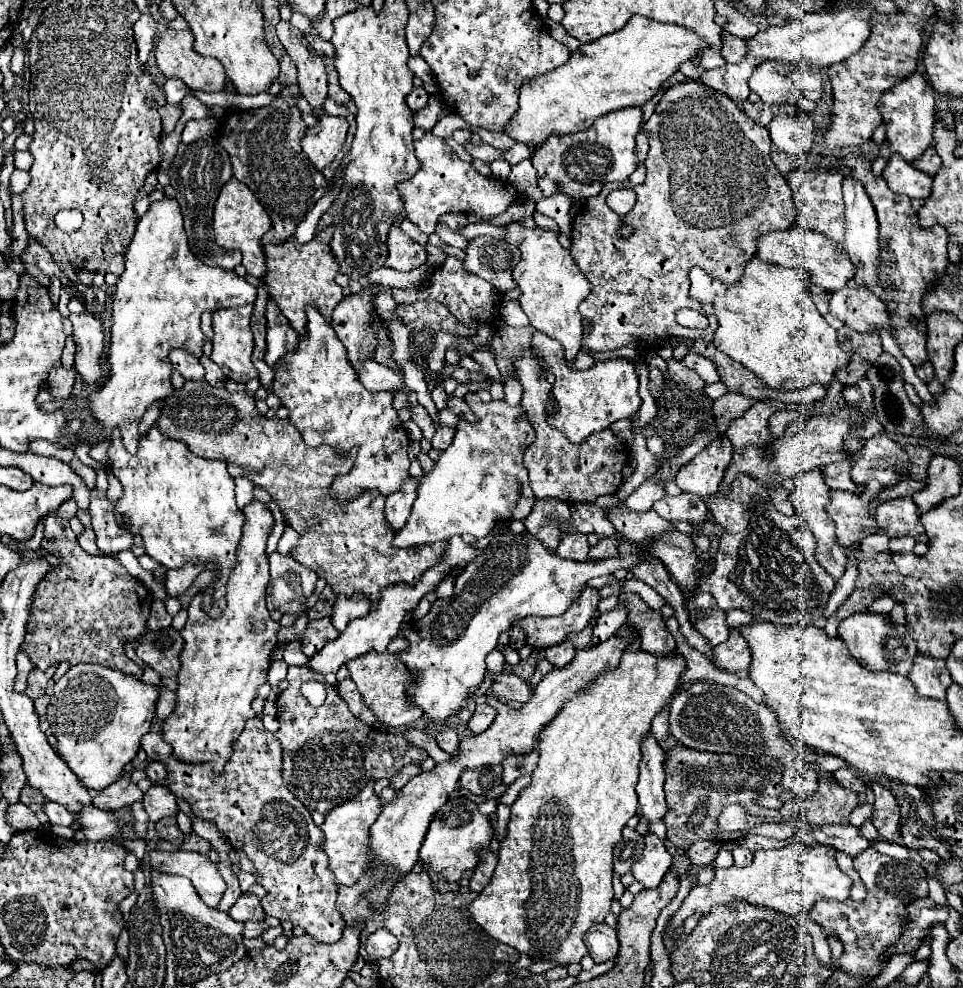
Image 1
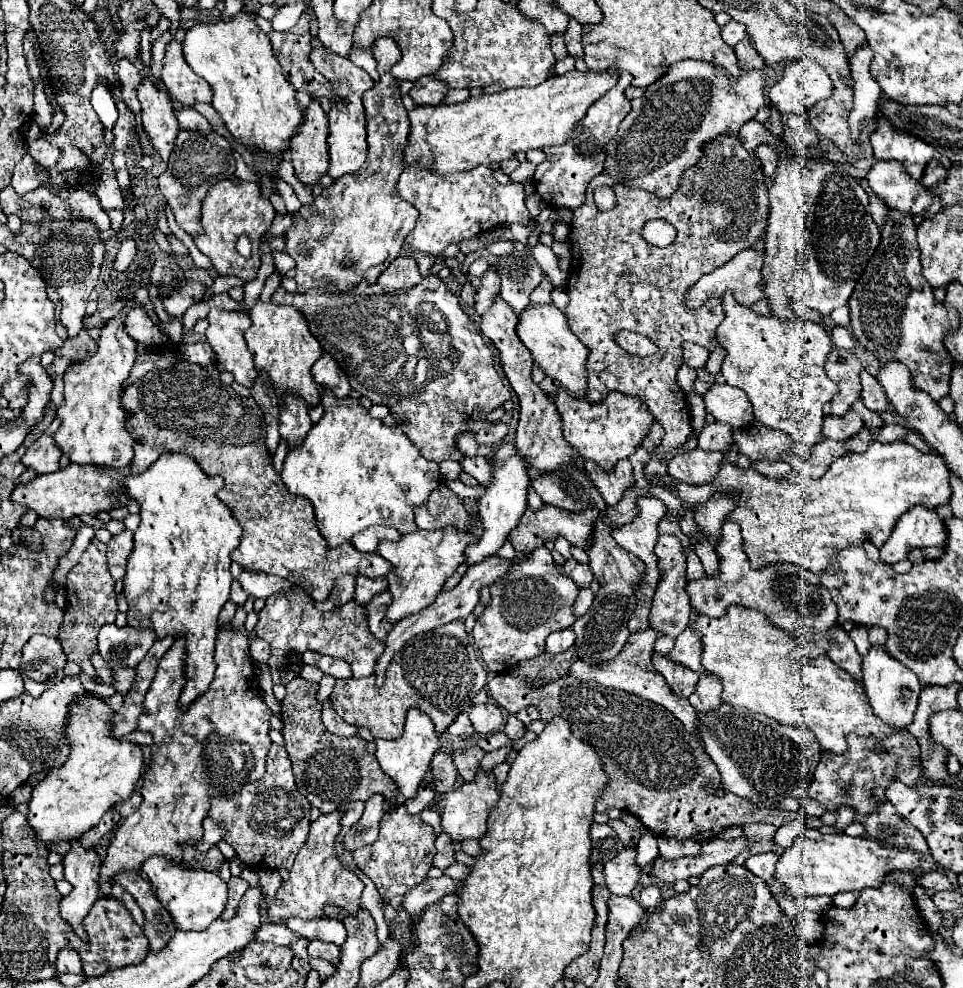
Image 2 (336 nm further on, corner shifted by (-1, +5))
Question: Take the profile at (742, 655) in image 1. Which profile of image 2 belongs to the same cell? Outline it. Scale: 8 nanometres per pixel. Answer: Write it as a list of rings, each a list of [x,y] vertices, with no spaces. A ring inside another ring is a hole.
[[[702,674],[698,680],[698,686],[694,694],[690,694],[690,704],[696,708],[696,712],[708,712],[720,706],[720,694],[722,694],[722,682],[718,678],[710,678],[710,674]]]

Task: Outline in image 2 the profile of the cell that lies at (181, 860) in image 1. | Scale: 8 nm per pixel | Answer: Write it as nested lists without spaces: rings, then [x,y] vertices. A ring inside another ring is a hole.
[[[156,854],[142,864],[142,872],[154,884],[158,900],[172,914],[178,930],[206,930],[222,914],[228,902],[226,882],[214,872],[206,872],[202,868],[192,870],[184,862],[174,862],[172,858]]]

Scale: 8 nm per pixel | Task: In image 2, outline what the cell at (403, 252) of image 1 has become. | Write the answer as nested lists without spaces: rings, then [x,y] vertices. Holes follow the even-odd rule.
[[[396,258],[378,278],[386,290],[400,290],[416,286],[422,280],[418,264],[412,258]]]

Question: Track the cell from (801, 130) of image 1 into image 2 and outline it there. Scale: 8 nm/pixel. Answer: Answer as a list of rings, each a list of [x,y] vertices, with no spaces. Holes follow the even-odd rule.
[[[760,144],[754,154],[758,154],[758,158],[762,160],[762,170],[764,170],[764,174],[766,174],[766,176],[774,176],[776,168],[778,168],[778,160],[780,160],[778,152],[776,152],[770,144]]]

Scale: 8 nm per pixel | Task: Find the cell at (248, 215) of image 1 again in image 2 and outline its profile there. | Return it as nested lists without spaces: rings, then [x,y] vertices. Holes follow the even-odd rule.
[[[222,180],[212,186],[208,192],[206,200],[202,202],[202,226],[204,226],[204,238],[194,238],[198,250],[206,254],[216,270],[222,276],[238,276],[244,282],[250,282],[256,278],[258,268],[260,268],[260,256],[258,256],[258,246],[266,230],[270,228],[272,220],[276,216],[276,210],[268,198],[262,196],[260,184],[256,182],[232,182],[232,180]],[[246,234],[252,238],[252,256],[244,258],[236,250],[238,238]]]

